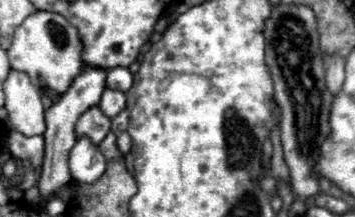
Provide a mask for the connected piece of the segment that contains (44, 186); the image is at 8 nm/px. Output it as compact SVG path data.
M87 68L83 70L75 80L73 84L69 86L69 90L51 106L47 108L45 112L45 122L47 122L47 130L45 130L45 160L43 160L43 172L41 172L41 178L39 178L39 190L41 190L41 196L47 196L55 190L59 190L63 184L69 184L71 182L71 172L69 172L69 148L73 148L73 144L77 142L77 136L75 136L75 122L77 118L89 110L91 106L97 106L99 100L101 100L101 94L105 90L105 76L107 76L107 70L103 68Z

